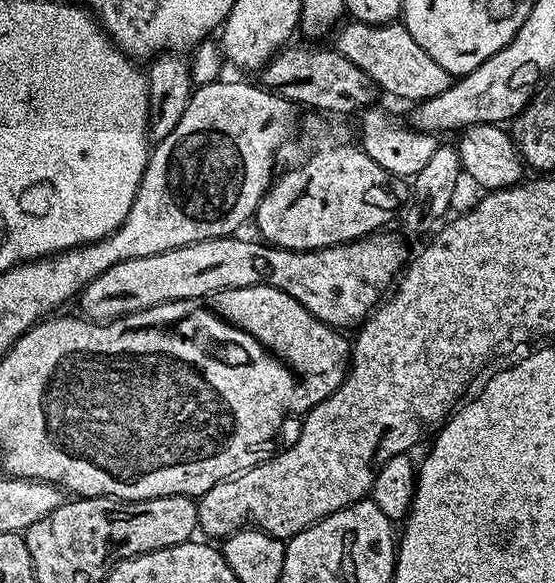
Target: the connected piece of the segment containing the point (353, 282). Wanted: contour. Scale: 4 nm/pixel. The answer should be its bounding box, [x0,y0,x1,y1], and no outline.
[81,233,408,329]

